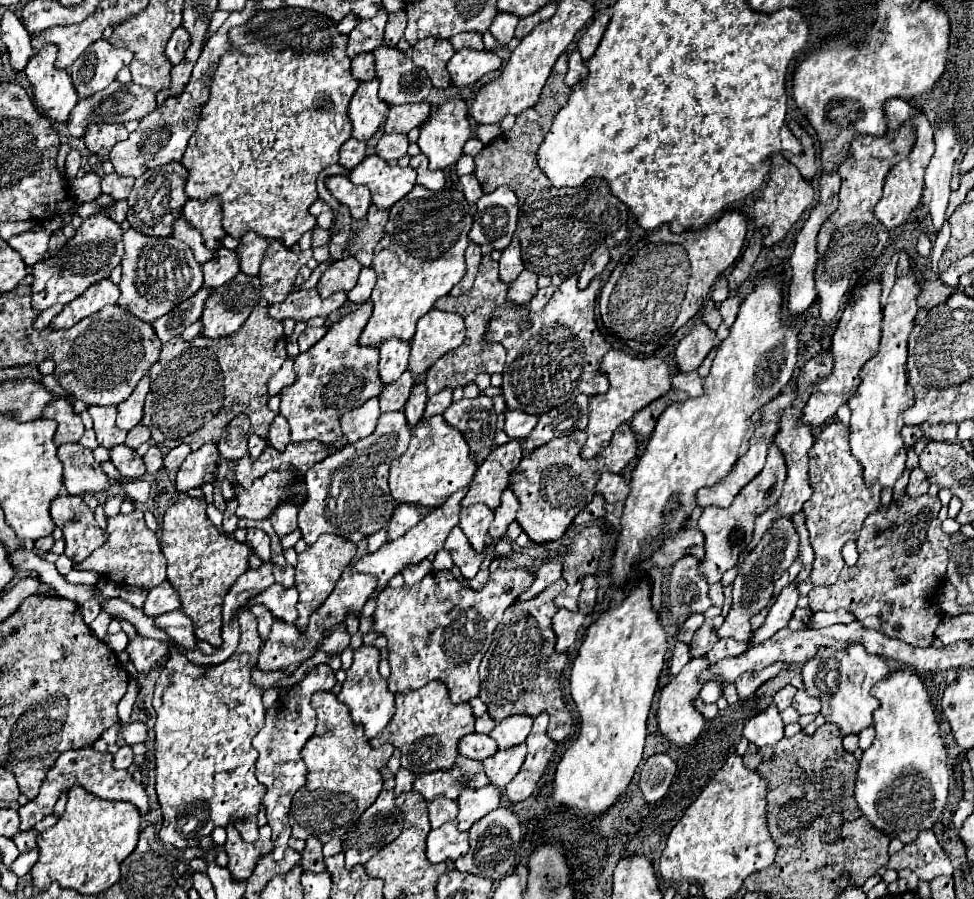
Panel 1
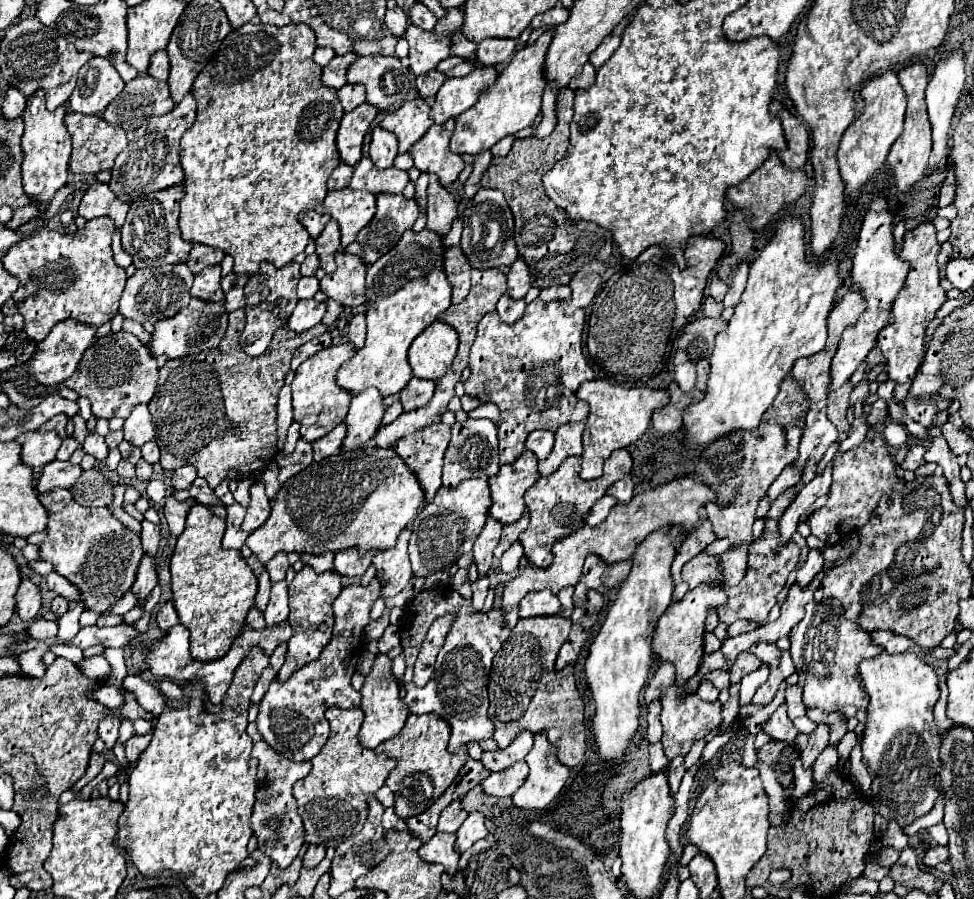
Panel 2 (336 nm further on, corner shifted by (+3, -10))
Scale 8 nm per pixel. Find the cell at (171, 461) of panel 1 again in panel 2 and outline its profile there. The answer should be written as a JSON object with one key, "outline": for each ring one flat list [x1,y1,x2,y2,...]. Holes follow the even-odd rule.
{"outline":[[185,465,185,467,181,467,181,469,175,469,173,471,173,477,171,477,171,485,173,485,173,489,185,489,189,483,191,483,191,479,195,479,197,477,197,473,195,473,195,467,191,467,191,465]]}

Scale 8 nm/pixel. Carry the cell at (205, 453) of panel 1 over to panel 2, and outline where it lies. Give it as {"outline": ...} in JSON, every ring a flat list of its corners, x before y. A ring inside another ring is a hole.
{"outline":[[173,495,167,497,167,503,165,503,163,511,165,511,165,519,167,519,167,523,169,523,171,535,177,537,177,535,183,531,187,511,189,511,195,503,197,503,197,501,191,501,191,499,187,499,187,501,177,501]]}

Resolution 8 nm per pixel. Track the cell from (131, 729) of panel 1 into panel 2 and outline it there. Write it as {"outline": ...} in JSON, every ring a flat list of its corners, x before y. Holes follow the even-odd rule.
{"outline":[[107,717,99,723,99,737,105,741,107,749,113,749,117,737,119,737,119,727,121,727,121,719,117,717]]}

